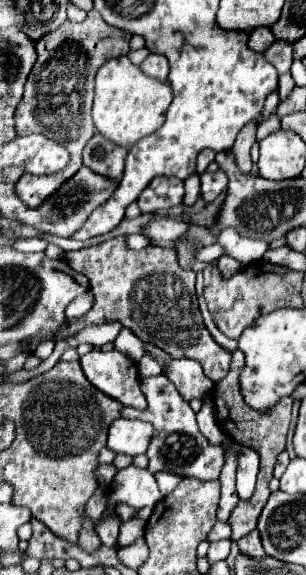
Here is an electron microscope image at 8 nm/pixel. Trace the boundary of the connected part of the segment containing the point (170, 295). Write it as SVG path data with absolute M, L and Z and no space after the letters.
M112 238L92 248L76 250L66 254L66 262L88 276L90 290L94 292L94 306L80 318L66 320L56 332L38 332L36 338L22 340L24 350L34 350L38 342L44 340L64 340L76 336L86 326L104 324L104 322L120 322L124 328L132 330L142 342L148 342L172 358L192 358L202 364L204 374L212 382L220 382L226 372L232 354L218 346L210 332L202 322L202 314L198 310L196 298L196 272L182 270L176 260L176 252L172 248L148 246L140 252L126 248L126 238Z

